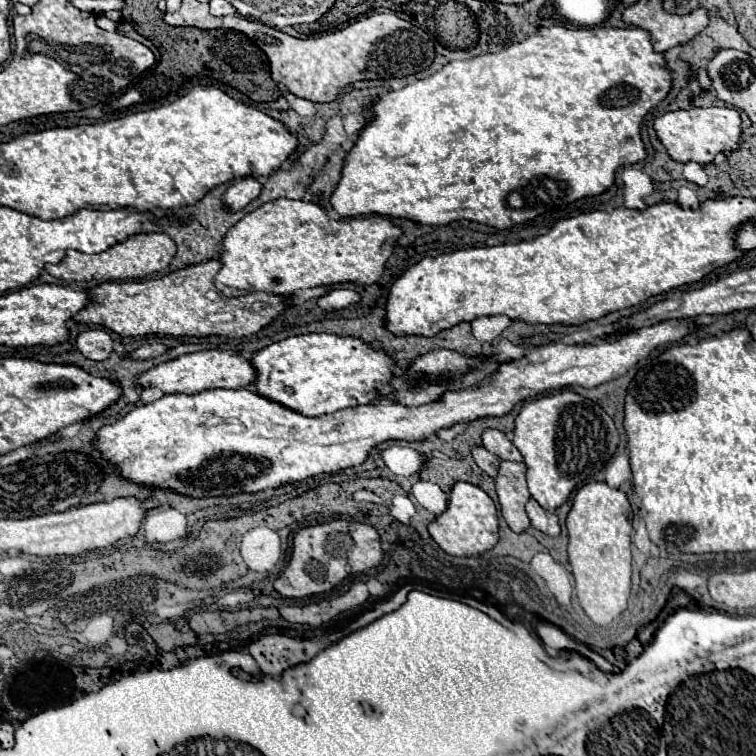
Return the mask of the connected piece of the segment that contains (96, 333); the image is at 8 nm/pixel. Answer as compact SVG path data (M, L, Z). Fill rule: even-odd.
M88 329L88 331L82 331L76 339L76 345L80 349L80 353L86 357L86 359L92 359L92 361L104 361L110 357L112 353L112 339L106 331L102 329Z

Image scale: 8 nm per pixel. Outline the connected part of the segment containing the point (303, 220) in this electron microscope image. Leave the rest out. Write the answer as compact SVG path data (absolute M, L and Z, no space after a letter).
M276 199L264 203L252 213L244 215L236 225L232 225L220 247L218 259L222 261L220 271L216 273L214 285L224 297L240 297L252 291L266 291L272 295L292 295L298 289L310 289L318 285L372 285L380 279L386 259L392 255L392 245L400 237L402 229L392 225L390 219L380 215L362 217L354 221L332 221L322 203L304 203L292 199Z

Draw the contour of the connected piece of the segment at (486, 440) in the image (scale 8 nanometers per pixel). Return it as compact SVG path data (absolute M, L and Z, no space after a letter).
M486 429L482 433L482 445L494 453L496 457L504 459L504 461L522 461L520 451L514 447L514 443L510 439L506 439L506 435L498 429Z

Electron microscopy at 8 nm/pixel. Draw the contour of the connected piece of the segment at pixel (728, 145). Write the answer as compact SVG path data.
M696 107L696 109L678 109L678 111L670 111L664 113L662 117L656 117L654 121L654 131L660 139L660 143L664 145L666 153L680 163L712 163L712 159L718 153L726 153L726 151L734 151L738 149L738 141L740 141L740 133L742 133L742 125L740 125L740 115L736 109L732 107Z

